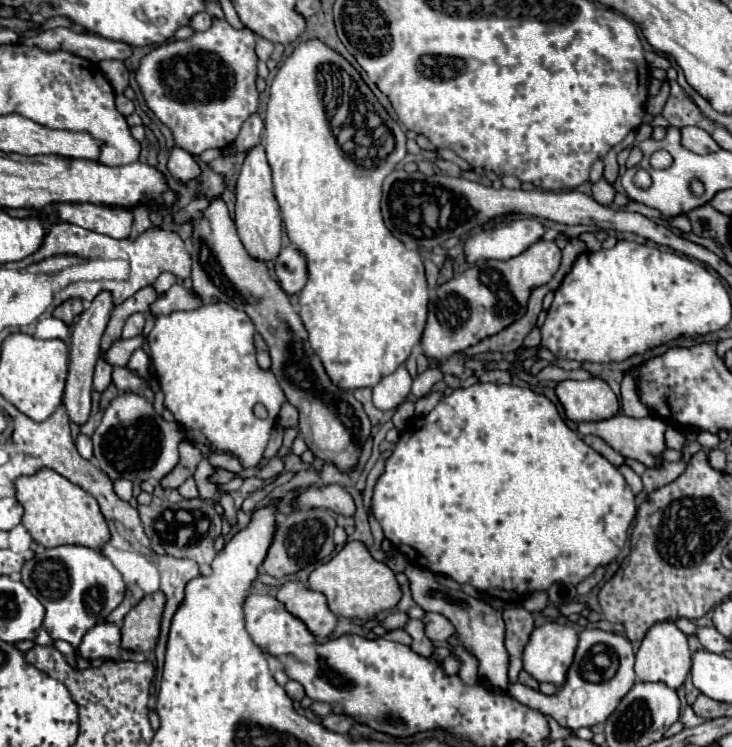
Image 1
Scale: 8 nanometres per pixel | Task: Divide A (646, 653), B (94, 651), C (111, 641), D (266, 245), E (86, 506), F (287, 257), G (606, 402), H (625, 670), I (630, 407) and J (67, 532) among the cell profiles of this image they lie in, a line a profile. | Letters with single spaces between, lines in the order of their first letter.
A
B C
D
E J
F
G
H
I

